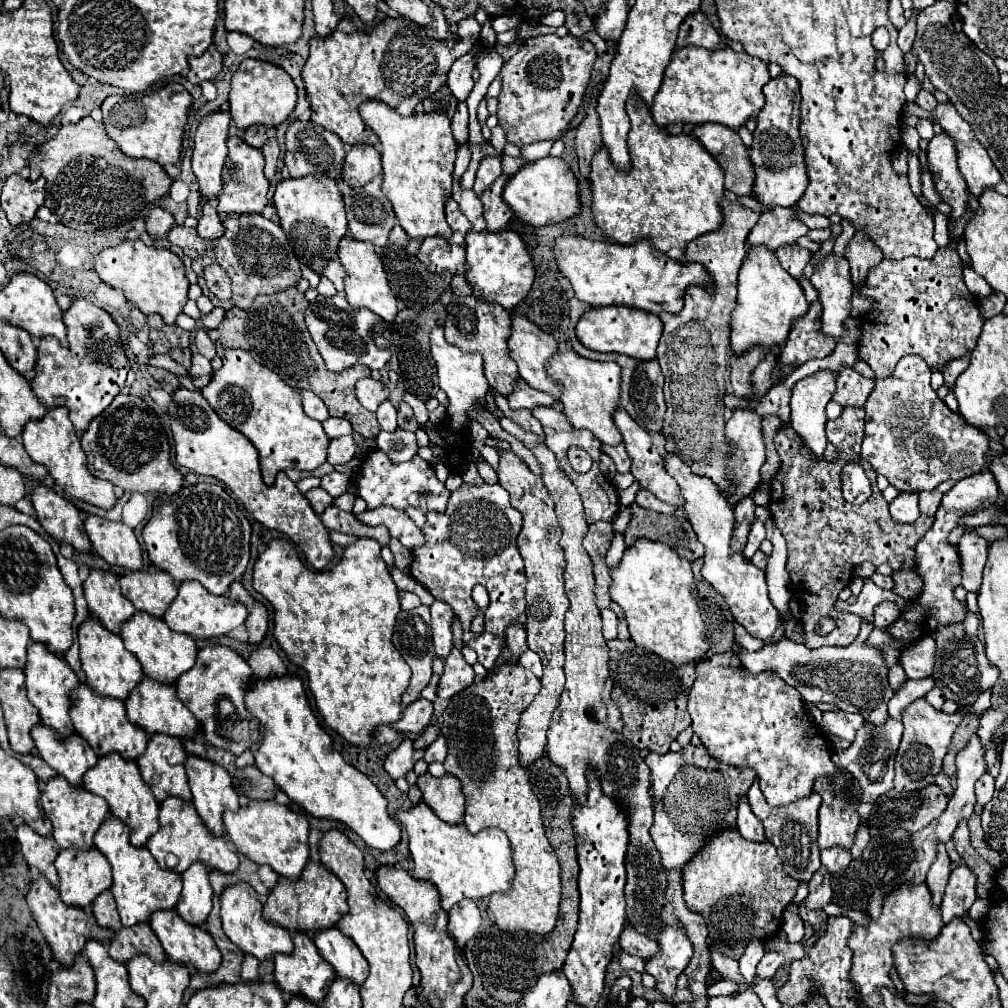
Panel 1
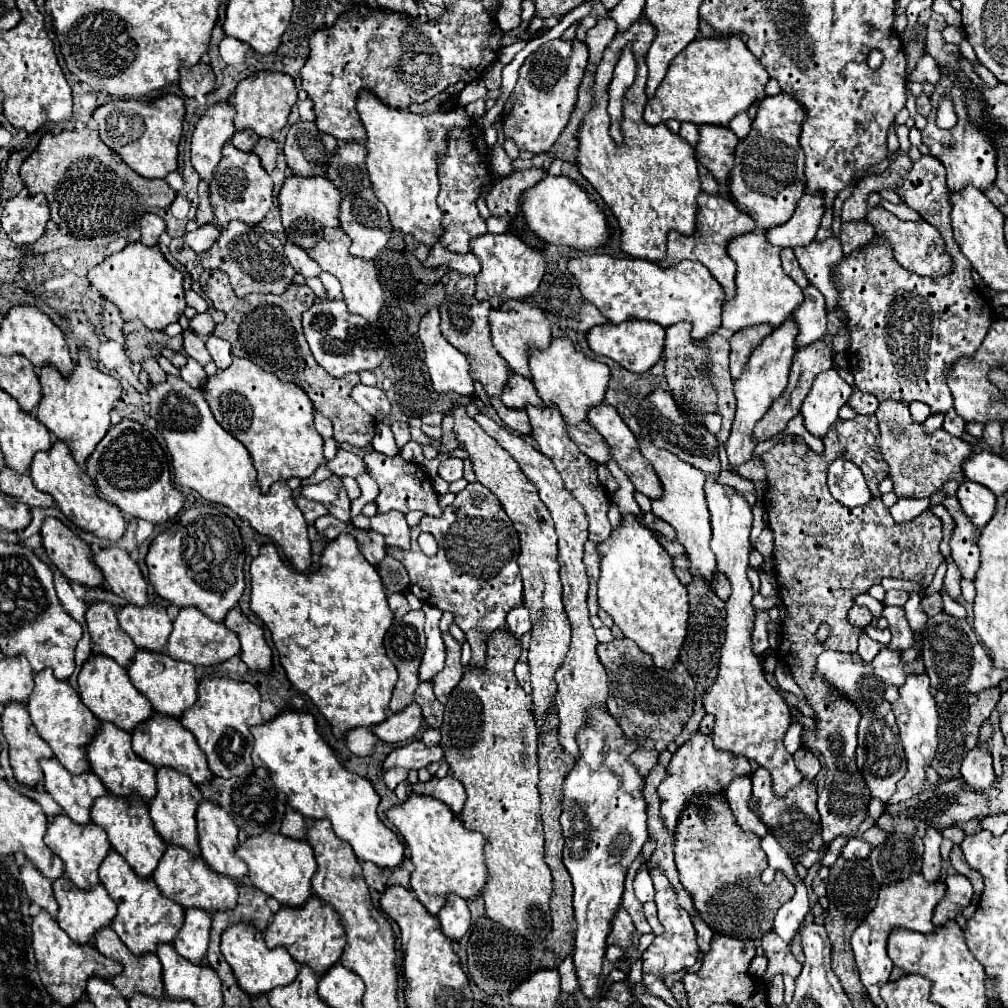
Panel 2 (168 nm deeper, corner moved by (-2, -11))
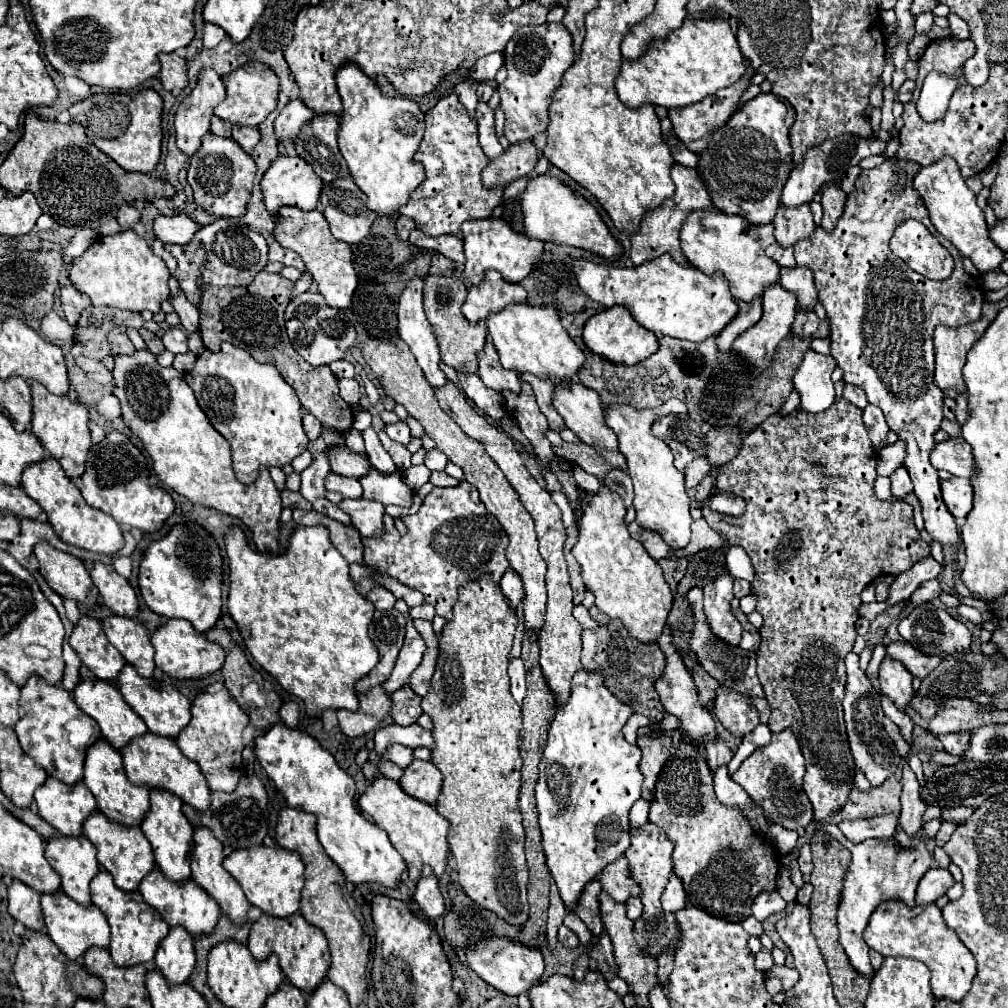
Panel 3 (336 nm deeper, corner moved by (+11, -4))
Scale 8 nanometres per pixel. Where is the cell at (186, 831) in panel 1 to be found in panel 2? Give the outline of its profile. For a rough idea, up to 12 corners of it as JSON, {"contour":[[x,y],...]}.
{"contour":[[167,844],[153,880],[185,908],[233,908],[239,888]]}

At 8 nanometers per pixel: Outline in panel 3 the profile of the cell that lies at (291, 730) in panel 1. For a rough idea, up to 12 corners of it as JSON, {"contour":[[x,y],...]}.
{"contour":[[276,723],[256,759],[286,803],[318,817],[346,883],[398,887],[386,831],[316,739]]}

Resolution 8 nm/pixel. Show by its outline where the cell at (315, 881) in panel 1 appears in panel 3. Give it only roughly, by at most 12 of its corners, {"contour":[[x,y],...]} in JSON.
{"contour":[[302,915],[252,923],[254,959],[278,955],[310,995],[330,967],[324,933]]}

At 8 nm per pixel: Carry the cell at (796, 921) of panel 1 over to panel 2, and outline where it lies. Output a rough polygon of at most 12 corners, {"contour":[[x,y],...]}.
{"contour":[[793,866],[785,876],[795,896],[777,910],[773,930],[787,944],[809,912],[805,882]]}

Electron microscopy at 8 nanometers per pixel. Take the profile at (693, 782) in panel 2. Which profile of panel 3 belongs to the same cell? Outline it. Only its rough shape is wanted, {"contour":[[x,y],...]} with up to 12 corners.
{"contour":[[664,627],[660,703],[680,719],[682,739],[716,735],[710,711]]}

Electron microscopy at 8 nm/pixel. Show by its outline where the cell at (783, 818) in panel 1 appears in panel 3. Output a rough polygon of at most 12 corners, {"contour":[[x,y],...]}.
{"contour":[[792,729],[730,777],[766,817],[804,835],[812,803]]}

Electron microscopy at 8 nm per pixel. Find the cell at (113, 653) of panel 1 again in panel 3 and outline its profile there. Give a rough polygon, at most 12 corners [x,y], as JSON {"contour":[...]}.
{"contour":[[82,679],[76,705],[116,749],[146,735],[146,723],[108,681]]}

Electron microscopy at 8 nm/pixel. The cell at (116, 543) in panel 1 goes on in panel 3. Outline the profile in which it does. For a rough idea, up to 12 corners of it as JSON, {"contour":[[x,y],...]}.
{"contour":[[94,563],[90,577],[104,605],[136,617],[138,599],[112,565]]}

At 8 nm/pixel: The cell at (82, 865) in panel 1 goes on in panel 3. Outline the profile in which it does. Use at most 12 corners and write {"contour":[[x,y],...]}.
{"contour":[[40,895],[46,933],[70,959],[108,949],[98,907]]}

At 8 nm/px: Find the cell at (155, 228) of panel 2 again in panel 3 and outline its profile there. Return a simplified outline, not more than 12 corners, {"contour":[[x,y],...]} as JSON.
{"contour":[[122,205],[116,213],[120,229],[132,229],[140,213],[132,205]]}

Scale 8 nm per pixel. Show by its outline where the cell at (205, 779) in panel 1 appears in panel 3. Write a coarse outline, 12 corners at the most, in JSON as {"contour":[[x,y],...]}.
{"contour":[[206,827],[194,829],[192,881],[234,923],[250,903],[224,871],[224,847]]}

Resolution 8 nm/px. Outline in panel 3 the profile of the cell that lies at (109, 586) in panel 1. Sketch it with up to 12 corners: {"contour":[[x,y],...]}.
{"contour":[[80,617],[68,643],[102,681],[124,667],[96,619]]}

